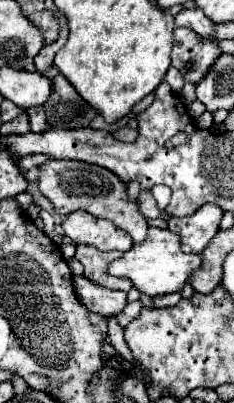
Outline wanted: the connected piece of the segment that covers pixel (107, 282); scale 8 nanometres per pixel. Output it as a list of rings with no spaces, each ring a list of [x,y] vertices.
[[[78,244],[74,258],[84,266],[84,276],[88,280],[92,280],[94,284],[100,284],[100,286],[112,288],[112,290],[128,292],[132,288],[132,284],[126,282],[126,278],[114,278],[114,276],[106,274],[106,268],[114,256],[116,256],[114,252],[100,252],[94,246]]]

